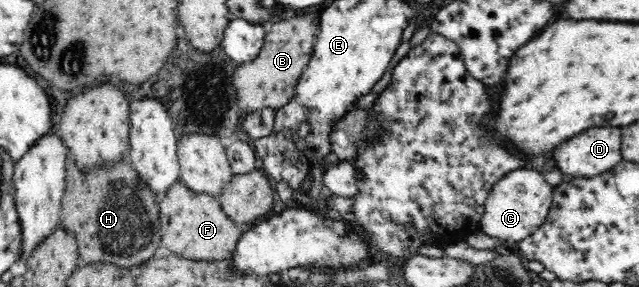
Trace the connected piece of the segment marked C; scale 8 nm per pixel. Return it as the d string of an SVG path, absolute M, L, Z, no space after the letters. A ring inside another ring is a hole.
M519 167L508 171L495 183L486 197L480 230L491 237L504 239L508 248L511 248L545 221L552 206L553 188L543 174L532 167Z

